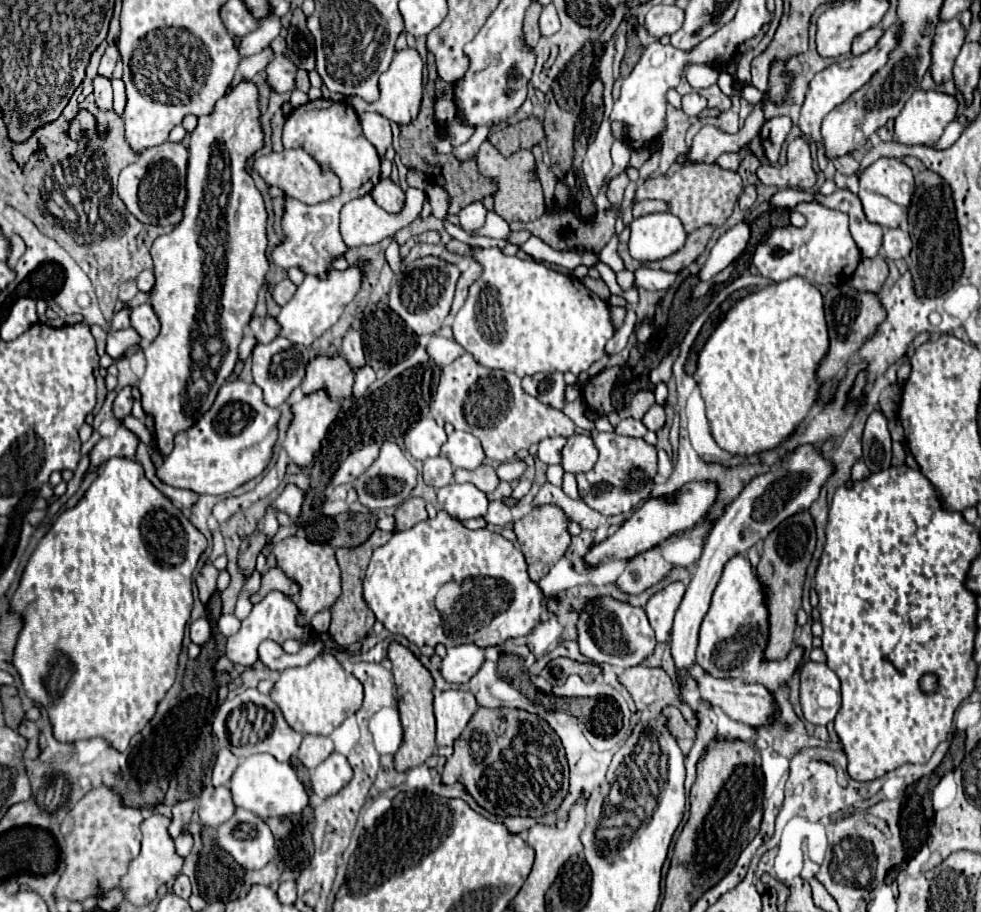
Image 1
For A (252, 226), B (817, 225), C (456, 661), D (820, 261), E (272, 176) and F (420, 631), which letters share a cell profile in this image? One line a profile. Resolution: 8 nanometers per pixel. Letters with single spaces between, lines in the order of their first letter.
A
B D
C
E
F

